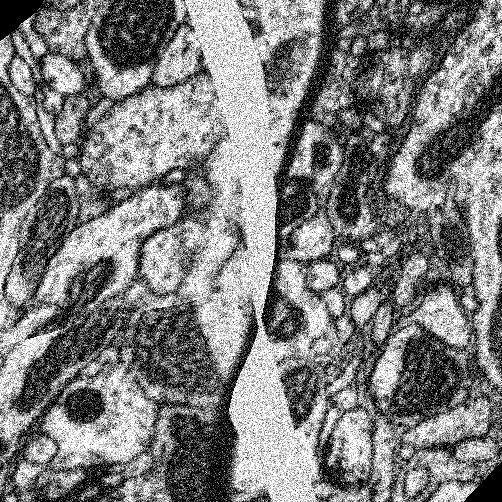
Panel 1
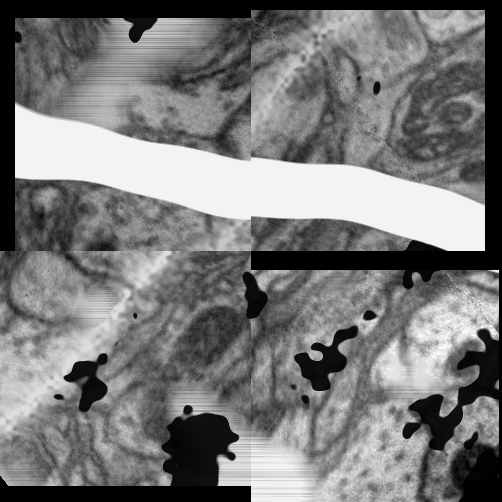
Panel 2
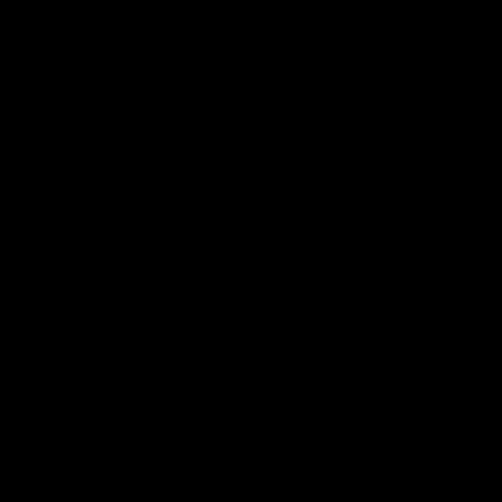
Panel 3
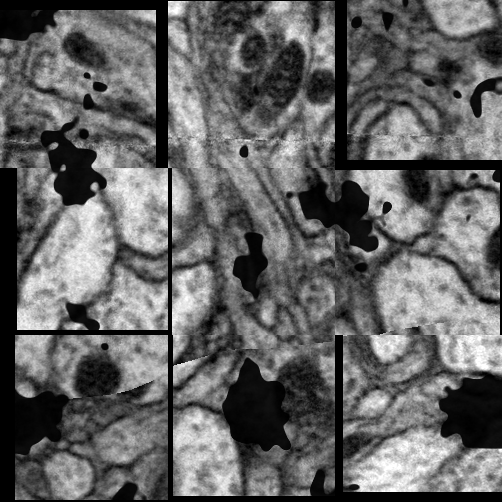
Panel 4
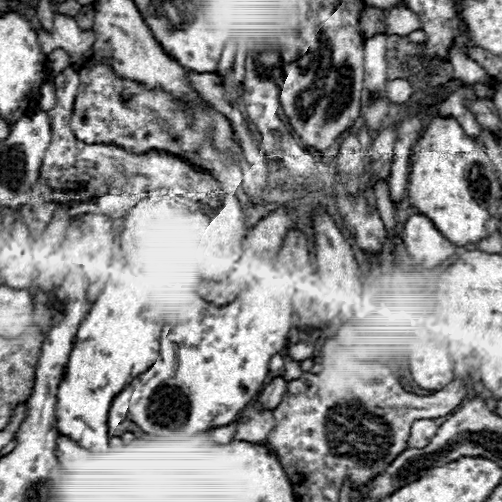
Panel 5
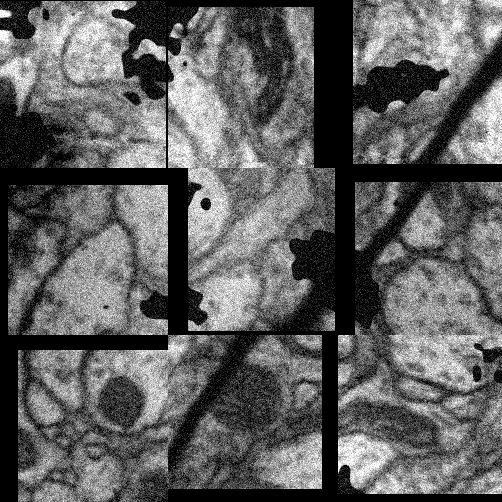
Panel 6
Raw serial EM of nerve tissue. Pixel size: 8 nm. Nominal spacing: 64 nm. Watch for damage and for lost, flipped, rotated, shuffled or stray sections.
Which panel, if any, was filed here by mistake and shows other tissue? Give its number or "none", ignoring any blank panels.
1

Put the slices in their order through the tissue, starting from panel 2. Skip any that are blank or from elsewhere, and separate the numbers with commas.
2, 4, 5, 6

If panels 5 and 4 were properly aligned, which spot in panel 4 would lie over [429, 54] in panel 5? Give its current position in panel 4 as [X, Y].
[390, 37]

